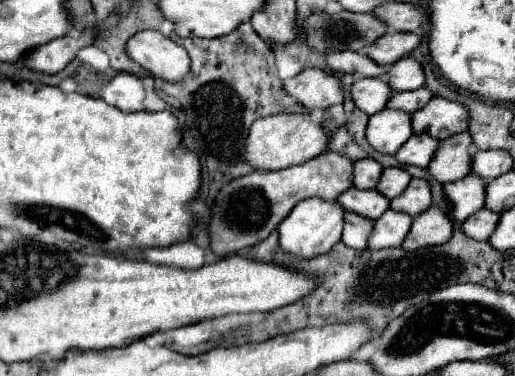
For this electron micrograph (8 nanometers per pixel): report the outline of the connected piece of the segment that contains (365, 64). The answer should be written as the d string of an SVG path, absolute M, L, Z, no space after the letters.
M351 50L327 54L327 68L331 68L333 72L347 72L353 76L359 74L359 76L371 76L371 78L387 74L385 66L379 66L367 56L359 52L351 52Z

